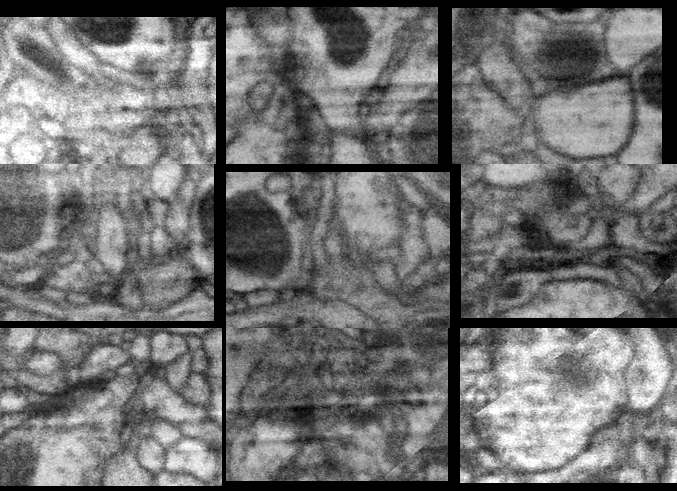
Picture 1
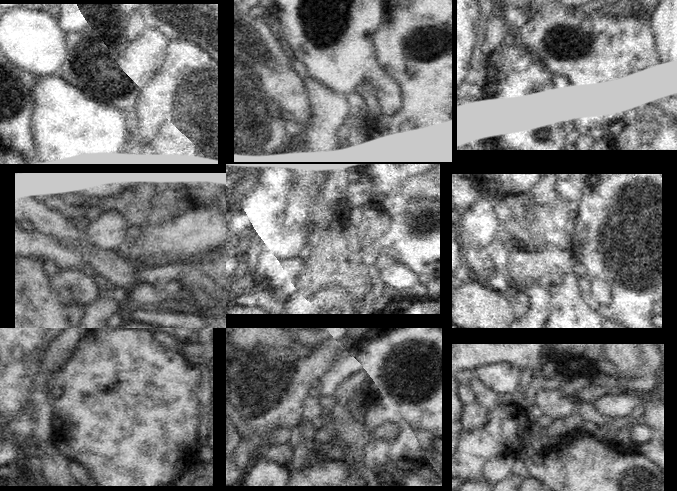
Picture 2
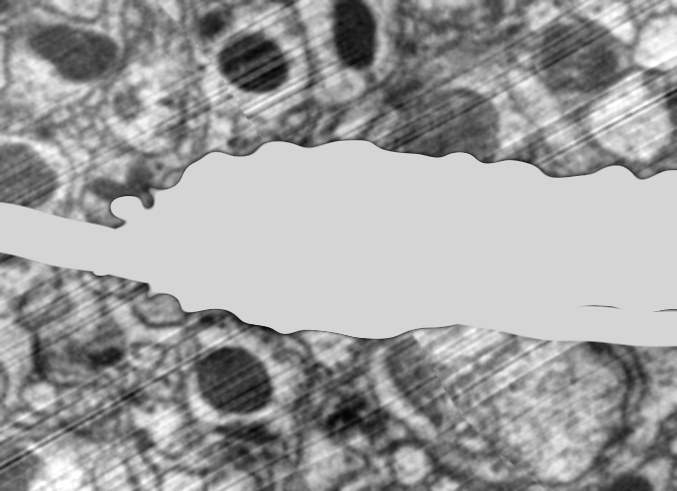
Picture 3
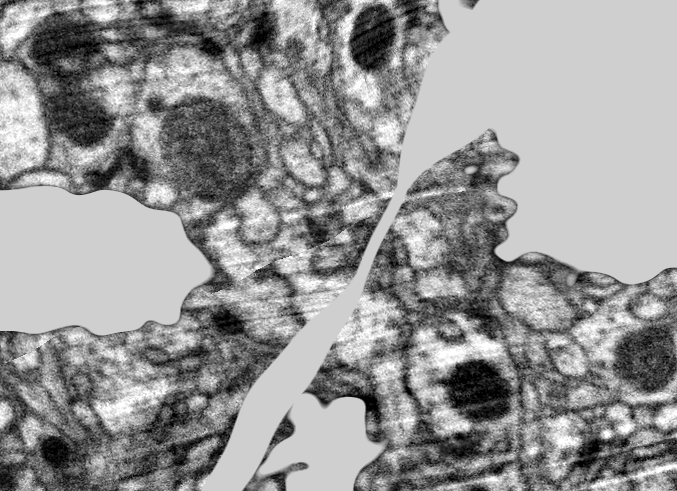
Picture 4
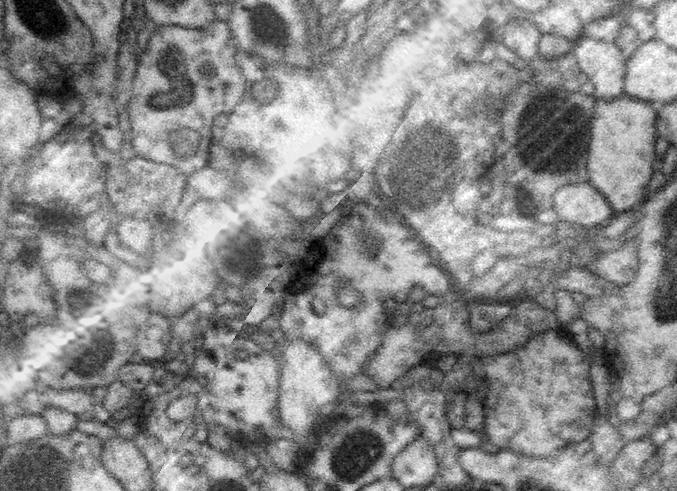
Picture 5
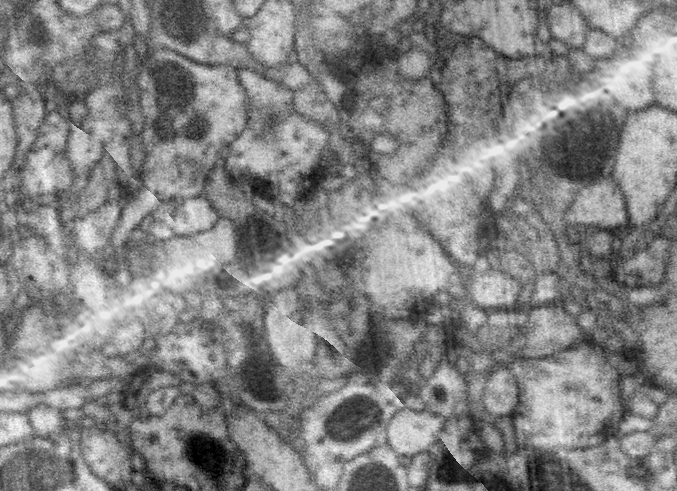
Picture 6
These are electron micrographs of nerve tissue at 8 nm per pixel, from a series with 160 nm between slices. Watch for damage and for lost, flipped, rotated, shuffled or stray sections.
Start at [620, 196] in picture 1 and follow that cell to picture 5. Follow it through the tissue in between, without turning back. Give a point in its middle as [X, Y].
[579, 205]

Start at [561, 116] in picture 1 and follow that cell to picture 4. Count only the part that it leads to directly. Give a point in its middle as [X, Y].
[8, 120]

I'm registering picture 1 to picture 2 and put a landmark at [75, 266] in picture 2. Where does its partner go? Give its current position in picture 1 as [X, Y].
[652, 208]

